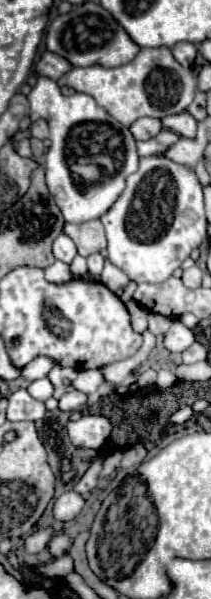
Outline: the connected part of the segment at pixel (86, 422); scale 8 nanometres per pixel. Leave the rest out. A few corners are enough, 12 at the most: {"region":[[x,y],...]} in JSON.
{"region":[[82,416],[68,424],[76,448],[100,450],[110,438],[106,416]]}

